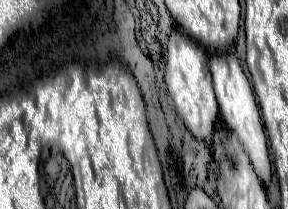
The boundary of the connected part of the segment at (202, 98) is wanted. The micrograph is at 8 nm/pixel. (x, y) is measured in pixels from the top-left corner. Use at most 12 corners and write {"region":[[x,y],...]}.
{"region":[[167,39],[165,85],[187,129],[211,143],[219,117],[205,49]]}

